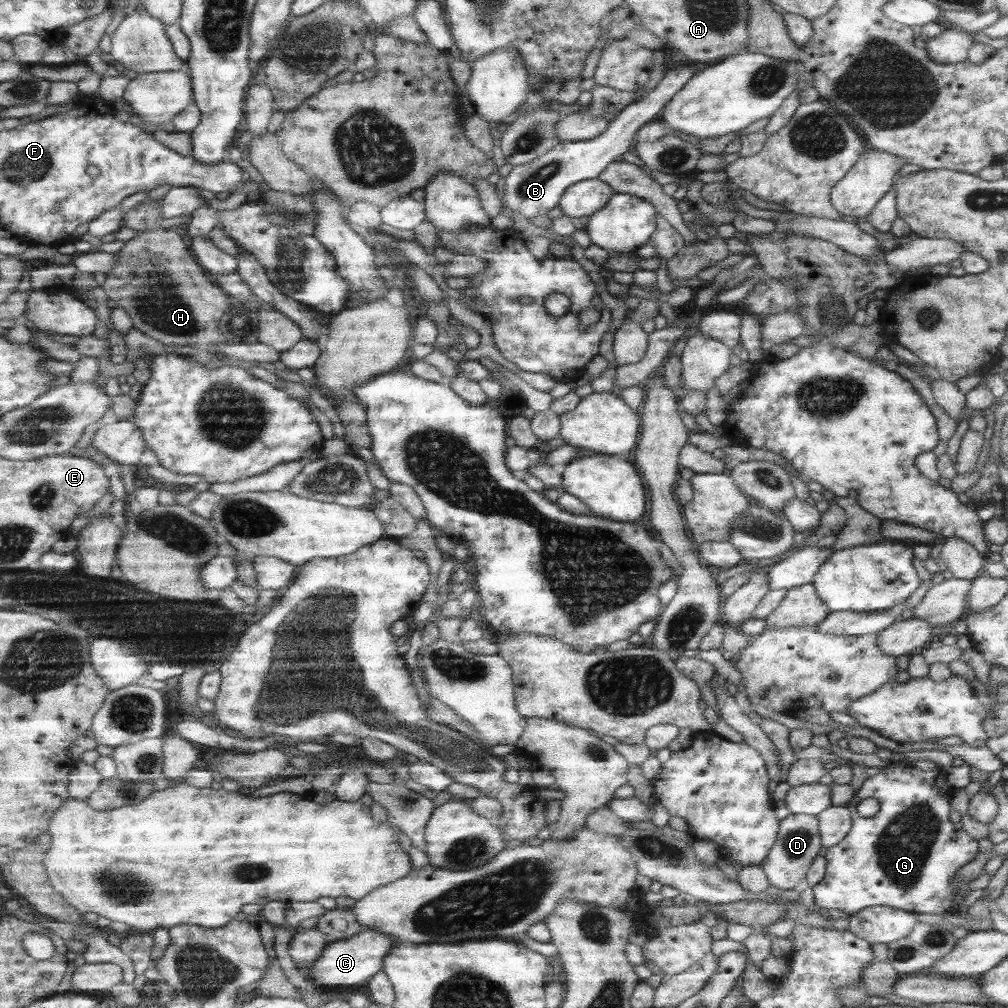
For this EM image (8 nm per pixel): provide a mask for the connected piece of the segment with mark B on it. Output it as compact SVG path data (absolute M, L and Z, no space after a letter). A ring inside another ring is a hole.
M688 64L671 65L661 84L658 84L646 97L633 102L620 114L617 114L616 118L609 122L604 133L584 141L560 141L548 152L535 158L534 161L513 166L506 176L504 194L501 198L501 204L505 211L514 210L520 214L519 216L524 216L529 221L534 216L542 216L542 214L547 214L556 208L562 199L562 194L572 184L594 178L598 179L600 172L608 164L612 164L618 160L620 155L632 148L636 142L635 135L642 126L659 119L668 102L690 82L696 72L693 66L688 66Z

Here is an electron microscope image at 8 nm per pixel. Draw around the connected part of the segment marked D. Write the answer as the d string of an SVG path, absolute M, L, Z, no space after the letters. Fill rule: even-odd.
M790 814L780 821L779 834L774 846L760 866L774 890L796 890L804 886L805 876L810 865L822 850L817 816Z

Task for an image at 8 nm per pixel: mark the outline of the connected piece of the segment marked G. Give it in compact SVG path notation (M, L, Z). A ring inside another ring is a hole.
M892 763L887 767L882 768L878 774L868 777L860 788L853 794L853 797L848 801L847 808L851 815L851 827L848 834L837 843L836 846L827 848L824 858L827 865L825 868L824 878L813 888L813 899L815 906L819 908L836 908L836 910L842 910L850 915L856 914L859 910L868 908L870 906L885 906L898 910L905 910L909 913L934 913L943 914L956 912L958 909L963 908L962 902L964 896L966 896L970 889L969 883L962 885L959 889L954 889L950 886L950 882L953 879L956 871L962 868L965 864L968 864L970 860L974 860L976 854L979 852L978 840L973 839L970 835L966 834L963 830L955 830L952 821L950 821L950 794L952 787L947 783L945 777L947 772L942 768L935 770L922 771L919 768L913 766L913 764L901 765L900 763ZM864 798L876 798L880 802L880 810L872 818L862 818L857 812L858 803Z

